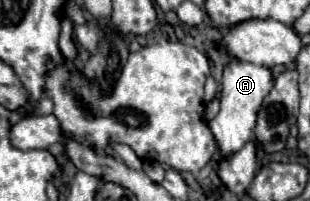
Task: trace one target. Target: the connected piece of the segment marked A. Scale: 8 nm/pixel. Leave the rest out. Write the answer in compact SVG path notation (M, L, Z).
M230 54L230 61L224 68L222 74L222 92L220 92L220 112L218 116L208 122L220 152L232 154L236 150L240 150L248 140L254 138L254 128L256 128L256 118L258 118L258 110L262 106L262 100L268 96L268 92L274 86L274 74L272 70L265 66L250 64L252 62L242 62L242 60L234 60Z

